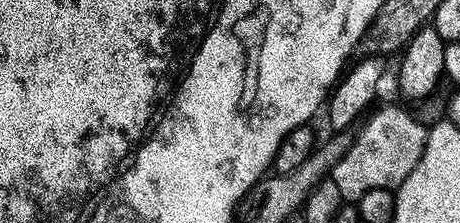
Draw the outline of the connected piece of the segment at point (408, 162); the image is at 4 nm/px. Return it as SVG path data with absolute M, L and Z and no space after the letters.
M377 108L365 117L366 125L359 130L358 136L356 132L344 158L340 158L340 162L336 162L334 167L332 179L336 186L340 186L343 201L357 202L361 196L368 194L368 190L397 189L399 184L406 181L408 174L416 170L424 154L428 128L417 120L413 111Z

